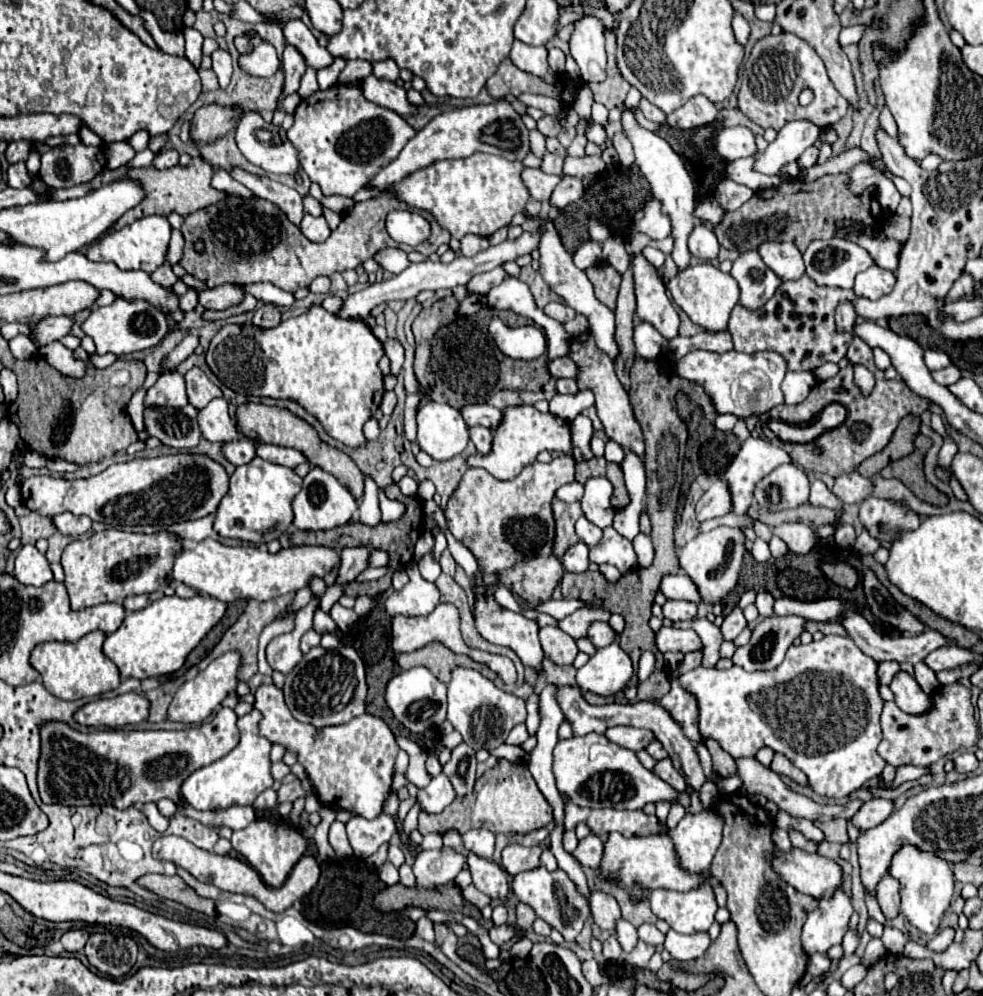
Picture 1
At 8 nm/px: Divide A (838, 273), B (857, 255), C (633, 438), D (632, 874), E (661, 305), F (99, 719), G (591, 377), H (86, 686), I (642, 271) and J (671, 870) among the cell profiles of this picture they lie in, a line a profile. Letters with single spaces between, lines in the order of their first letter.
A B
C G
D J
E I
F
H

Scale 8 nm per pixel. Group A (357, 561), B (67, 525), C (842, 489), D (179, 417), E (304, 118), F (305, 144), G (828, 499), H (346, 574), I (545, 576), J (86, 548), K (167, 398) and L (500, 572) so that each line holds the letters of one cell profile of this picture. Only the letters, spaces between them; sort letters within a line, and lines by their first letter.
A H
B
C
D
E F
G
I L
J
K

